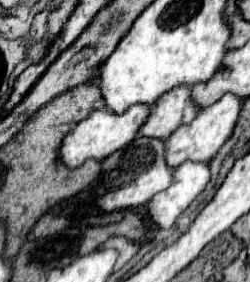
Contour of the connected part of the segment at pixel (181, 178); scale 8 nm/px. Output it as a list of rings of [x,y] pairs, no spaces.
[[[183,162],[173,172],[173,184],[159,192],[149,204],[149,216],[161,228],[171,228],[177,216],[205,190],[211,180],[207,162]]]

